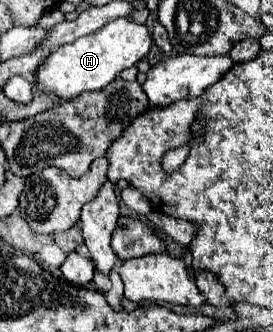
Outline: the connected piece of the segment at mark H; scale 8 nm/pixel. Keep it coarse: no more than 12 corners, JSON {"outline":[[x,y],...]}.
{"outline":[[131,16],[61,46],[35,88],[61,100],[101,90],[151,50]]}

